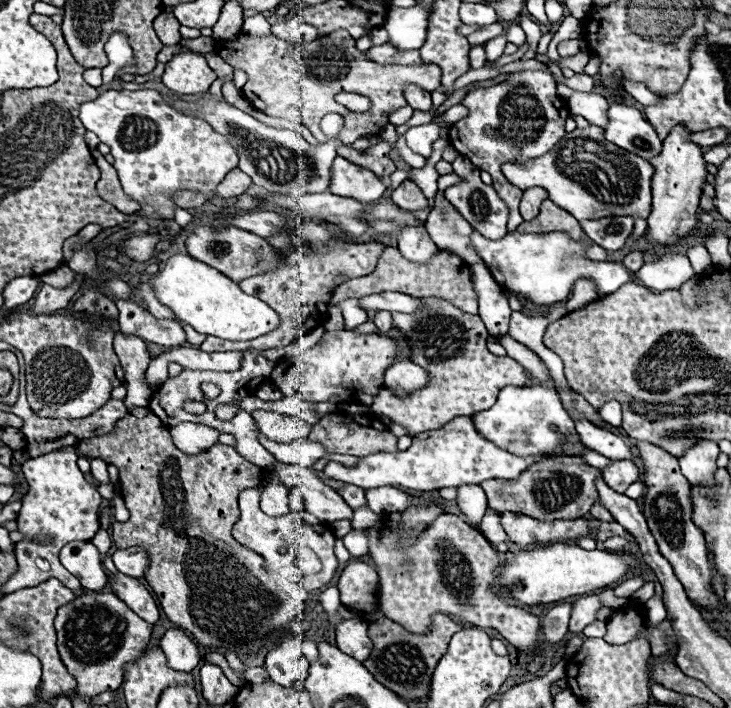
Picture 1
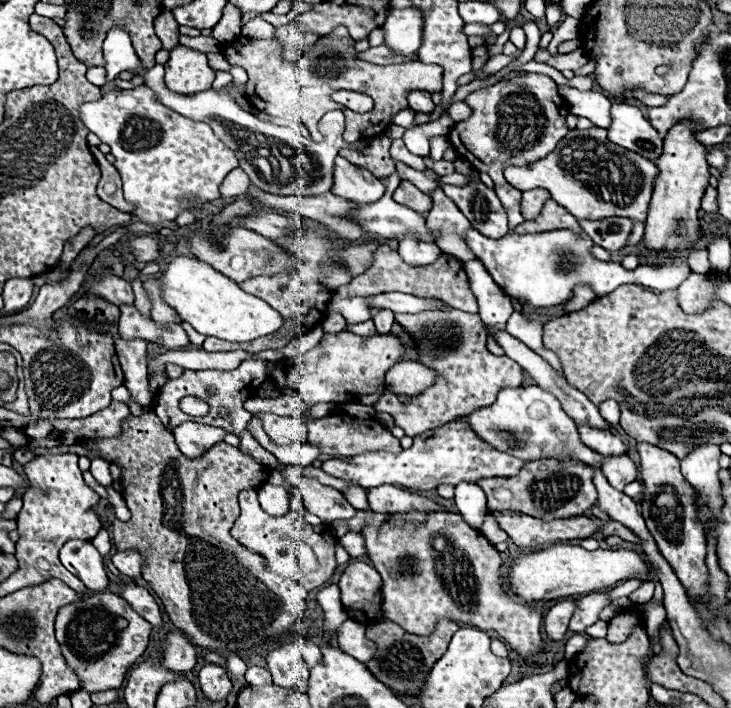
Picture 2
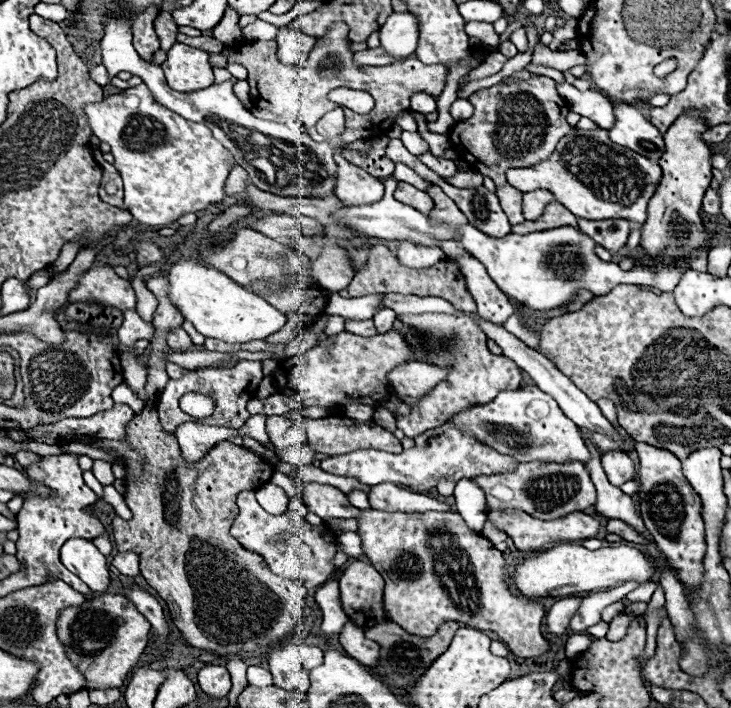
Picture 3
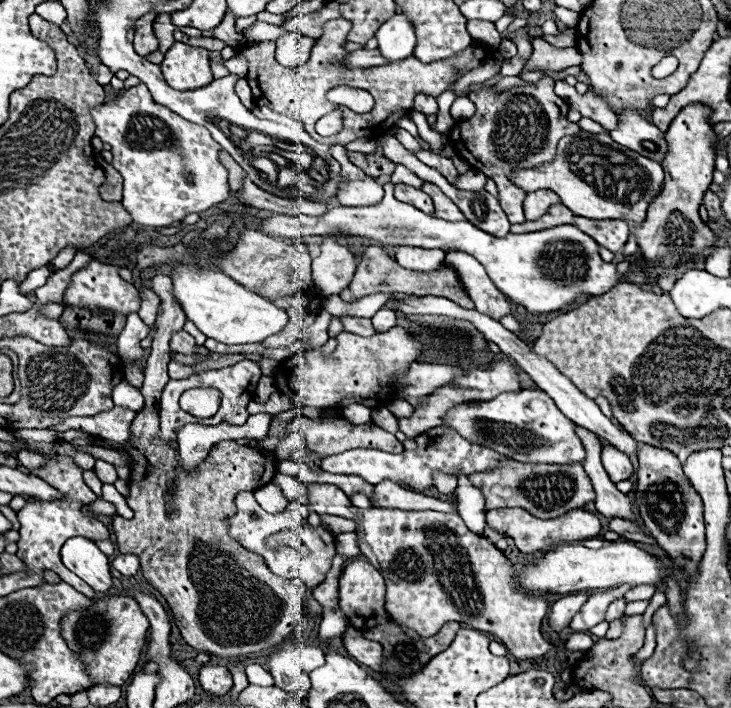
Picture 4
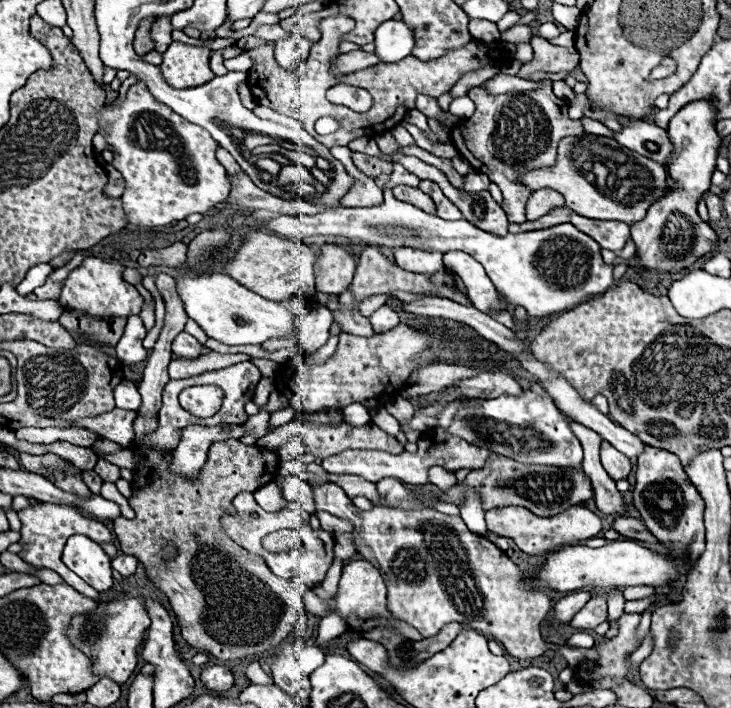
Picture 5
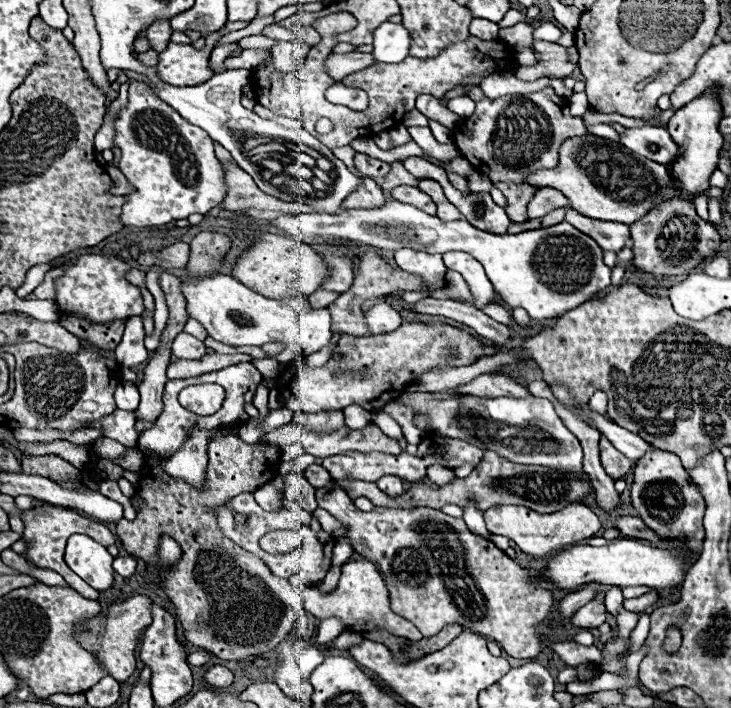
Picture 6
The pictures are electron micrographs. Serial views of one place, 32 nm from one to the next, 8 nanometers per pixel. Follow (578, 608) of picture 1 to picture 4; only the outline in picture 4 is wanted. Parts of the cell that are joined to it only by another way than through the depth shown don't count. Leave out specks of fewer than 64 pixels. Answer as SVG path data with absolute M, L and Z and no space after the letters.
M620 586L620 588L612 588L612 590L604 590L604 592L594 592L588 596L588 600L584 602L584 606L578 610L578 614L572 618L570 622L570 628L574 632L586 632L590 630L592 626L600 624L604 620L604 612L608 608L610 602L618 600L618 598L624 598L624 594L628 590L632 590L634 586Z

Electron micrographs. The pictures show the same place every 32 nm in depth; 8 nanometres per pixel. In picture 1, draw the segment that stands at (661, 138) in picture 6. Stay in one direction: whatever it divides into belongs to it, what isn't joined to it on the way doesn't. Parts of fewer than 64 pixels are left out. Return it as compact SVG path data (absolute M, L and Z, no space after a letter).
M612 104L608 108L608 124L602 130L608 142L646 160L658 156L662 150L662 140L654 128L642 118L642 112L632 106Z

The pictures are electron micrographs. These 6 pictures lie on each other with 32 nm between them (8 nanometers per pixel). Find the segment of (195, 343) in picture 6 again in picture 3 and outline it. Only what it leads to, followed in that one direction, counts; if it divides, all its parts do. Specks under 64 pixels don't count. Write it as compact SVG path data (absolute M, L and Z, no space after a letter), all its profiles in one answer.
M174 328L172 332L168 332L168 336L166 336L166 344L168 344L168 348L172 350L172 352L188 352L188 350L192 350L192 340L190 340L190 336L182 330L182 328Z

